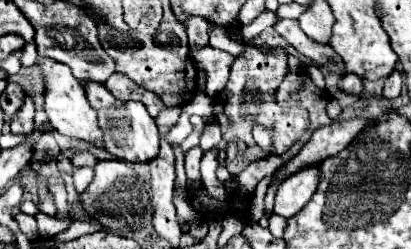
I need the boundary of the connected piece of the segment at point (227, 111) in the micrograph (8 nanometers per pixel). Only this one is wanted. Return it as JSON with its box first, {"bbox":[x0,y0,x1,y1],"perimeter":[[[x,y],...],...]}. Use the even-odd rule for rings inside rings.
{"bbox":[214,44,308,162],"perimeter":[[[248,44],[244,56],[236,58],[230,70],[230,80],[226,88],[214,96],[214,120],[222,128],[222,138],[226,140],[226,154],[230,162],[244,162],[250,158],[266,158],[266,156],[282,156],[292,144],[308,130],[308,112],[304,108],[280,108],[276,106],[274,92],[288,74],[286,68],[286,50],[272,48],[270,54],[262,54],[258,46]],[[260,124],[264,128],[272,128],[272,148],[262,150],[252,140],[252,126]],[[238,142],[246,142],[246,150],[238,150]]]}

